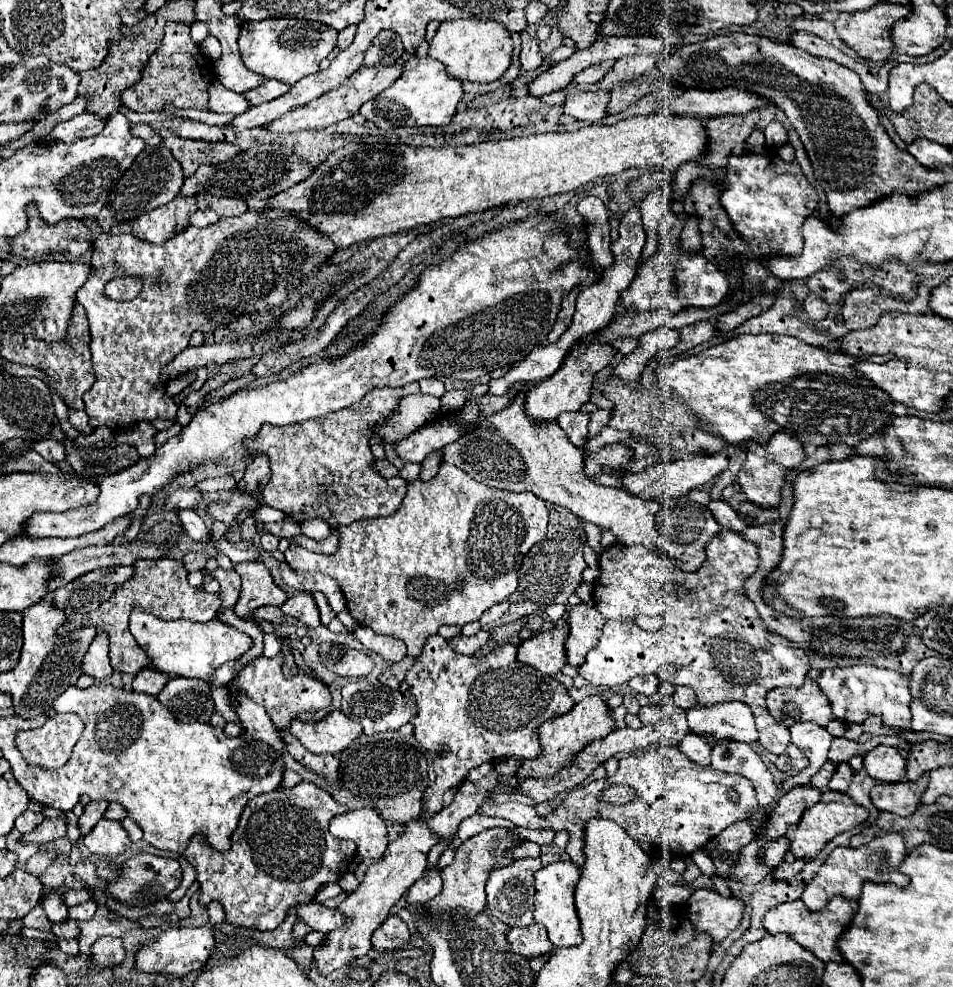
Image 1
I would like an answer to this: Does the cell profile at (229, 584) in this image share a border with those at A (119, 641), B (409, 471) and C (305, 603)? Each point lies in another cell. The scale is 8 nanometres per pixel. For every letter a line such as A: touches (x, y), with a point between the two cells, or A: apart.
A: touches (221, 601)
B: apart
C: apart

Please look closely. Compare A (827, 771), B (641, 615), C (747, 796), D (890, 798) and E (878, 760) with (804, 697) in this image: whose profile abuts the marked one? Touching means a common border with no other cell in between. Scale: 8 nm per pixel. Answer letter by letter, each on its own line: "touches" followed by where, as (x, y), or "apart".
A: apart
B: touches (766, 704)
C: apart
D: apart
E: apart

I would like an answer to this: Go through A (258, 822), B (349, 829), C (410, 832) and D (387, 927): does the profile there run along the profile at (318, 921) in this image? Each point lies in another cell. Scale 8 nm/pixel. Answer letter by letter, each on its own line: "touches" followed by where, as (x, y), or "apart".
A: touches (304, 903)
B: apart
C: touches (342, 924)
D: apart

